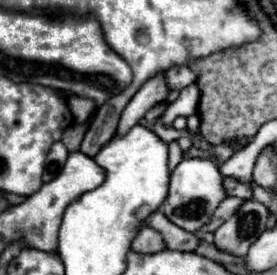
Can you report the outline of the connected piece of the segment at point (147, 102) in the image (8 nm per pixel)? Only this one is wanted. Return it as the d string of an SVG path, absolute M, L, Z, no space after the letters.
M158 73L156 77L148 79L140 87L140 91L130 99L130 103L122 111L116 135L126 135L134 125L138 125L144 119L148 109L152 109L154 105L158 105L158 103L162 103L166 99L168 99L166 79L164 79L164 73Z

